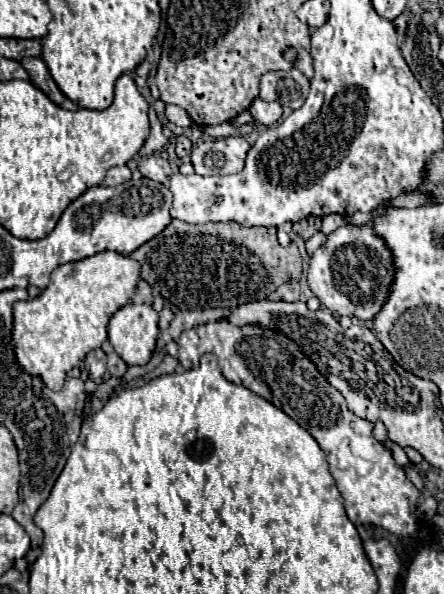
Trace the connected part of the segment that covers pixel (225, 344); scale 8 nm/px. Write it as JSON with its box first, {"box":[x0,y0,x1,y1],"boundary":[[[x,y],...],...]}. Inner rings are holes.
{"box":[178,321,420,541],"boundary":[[[214,321],[184,331],[178,347],[178,361],[184,369],[196,369],[200,355],[216,353],[222,375],[228,381],[258,393],[304,427],[322,451],[328,453],[330,473],[352,519],[358,515],[360,523],[380,525],[402,541],[416,537],[416,501],[420,491],[396,465],[392,453],[372,437],[372,423],[356,417],[346,407],[344,397],[318,373],[294,341],[276,331],[264,331],[258,325],[236,327],[228,321]]]}

